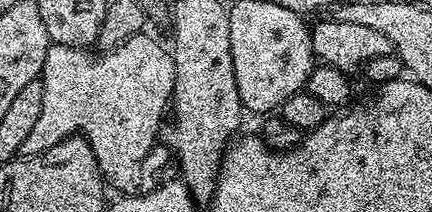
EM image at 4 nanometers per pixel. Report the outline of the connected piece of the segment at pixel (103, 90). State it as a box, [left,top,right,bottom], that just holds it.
[19,34,175,196]

